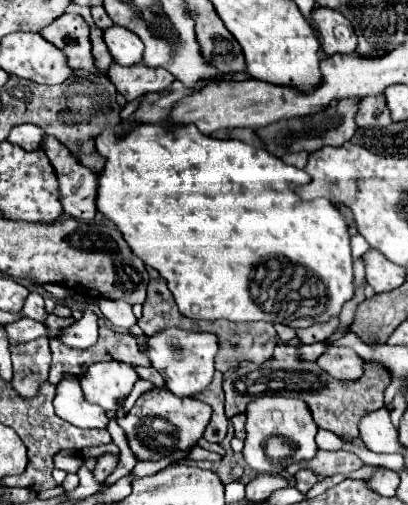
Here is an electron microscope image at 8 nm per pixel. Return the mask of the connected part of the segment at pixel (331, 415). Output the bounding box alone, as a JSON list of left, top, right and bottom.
[222,344,390,442]

